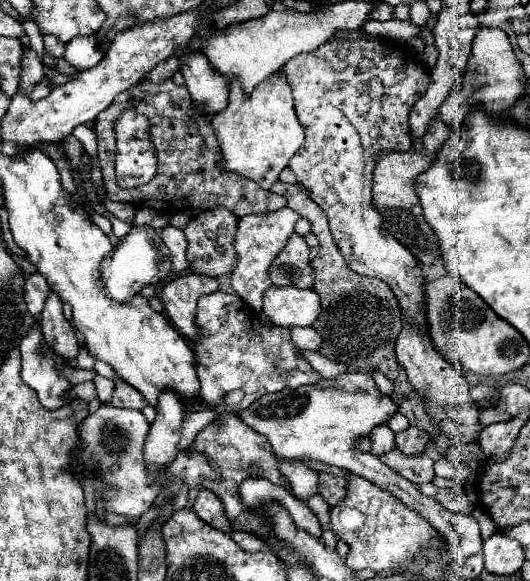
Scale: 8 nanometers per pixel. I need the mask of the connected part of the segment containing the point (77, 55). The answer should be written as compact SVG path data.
M95 35L89 37L75 37L73 41L69 41L65 45L65 61L71 67L77 69L91 69L93 65L97 65L103 59L103 51L99 51L95 39Z

